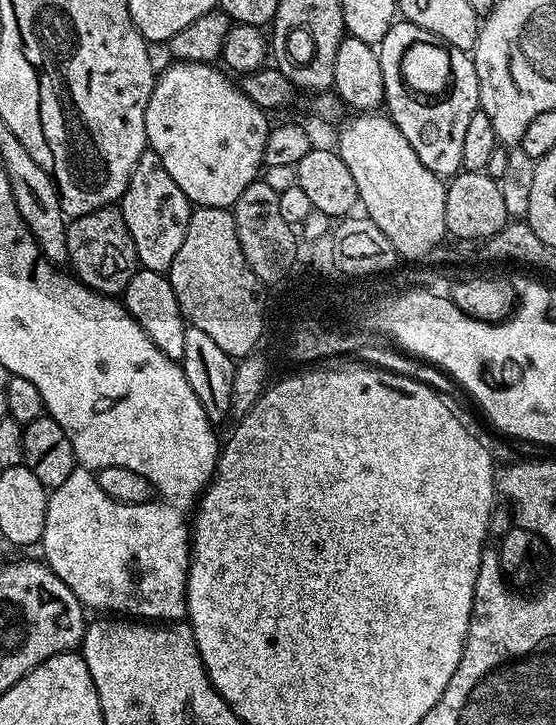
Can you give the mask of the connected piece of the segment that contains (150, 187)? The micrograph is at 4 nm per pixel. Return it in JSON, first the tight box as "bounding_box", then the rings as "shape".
{"bounding_box":[118,150,194,273],"shape":[[[146,150],[142,158],[138,158],[134,174],[118,201],[118,207],[122,218],[126,218],[126,230],[130,230],[130,238],[134,238],[140,259],[139,267],[167,273],[186,238],[186,226],[192,217],[194,205],[186,198],[186,194],[182,194],[182,190],[178,190],[158,154]]]}

